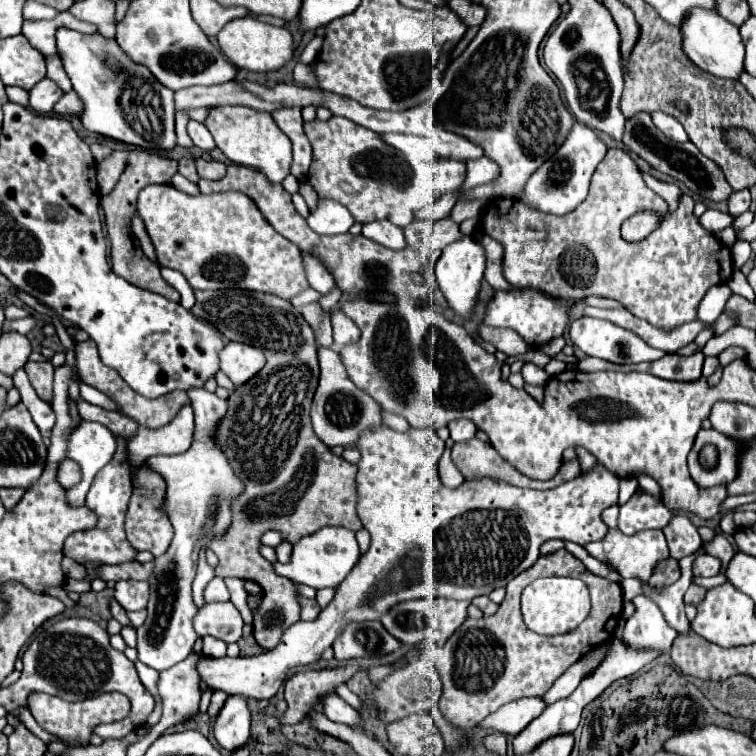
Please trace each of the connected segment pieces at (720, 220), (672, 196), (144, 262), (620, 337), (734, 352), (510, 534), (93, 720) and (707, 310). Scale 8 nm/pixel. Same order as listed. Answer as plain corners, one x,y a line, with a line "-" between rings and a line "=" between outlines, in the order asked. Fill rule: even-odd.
708,208
702,216
700,216
700,224
702,224
702,228
706,228
708,232
712,232
712,234
718,234
722,228
726,228
732,226
733,216
730,216
729,213
721,212
720,210
712,210
712,208
=
644,174
644,180
646,180
648,188
652,188
658,196
662,196
662,198
668,202
670,210
676,210
676,208
678,208
678,202
680,202
682,192
680,192
680,188
678,188
676,184
660,182
660,180
656,180
656,178
654,178
654,176
650,176
650,174
=
140,148
130,150
126,168
124,168
124,172
122,172
116,188
112,190
112,194
102,196
100,204
102,204
104,214
106,214
108,236
110,236
110,242
112,242
112,270
114,270
114,274
122,276
126,282
130,282
130,284
134,284
138,288
156,292
156,294
172,300
172,302
178,302
180,294
176,290
172,290
172,286
168,286
168,282
162,278
160,266
156,262
152,262
150,258
146,258
146,254
140,248
138,238
132,234
132,228
130,228
130,220
132,220
132,214
134,214
134,208
136,208
136,196
138,196
138,192
144,186
152,184
152,182
164,182
164,184
168,184
174,174
176,174
176,162
172,158
154,154
154,152
148,152
148,150
140,150
=
580,318
570,324
570,340
572,344
584,352
586,356
596,356
614,364
636,364
636,362
652,362
662,358
666,352
664,350
650,348
640,336
636,336
630,330
624,330
608,320
598,320
598,318
=
727,348
721,354
718,355
718,359
722,366
726,366
730,362
745,356
745,350
740,350
740,348
=
376,426
360,434
360,442
356,442
356,448
360,452
356,474
356,512
362,520
362,526
370,532
370,550
364,554
364,558
360,558
356,568
338,586
334,600
320,612
318,620
300,620
290,626
282,634
280,646
258,656
244,658
202,656
198,664
198,674
206,680
210,688
224,690
226,694
242,694
246,698
270,700
276,696
286,674
296,666
306,666
320,660
324,648
330,648
334,644
334,640
340,636
348,622
378,620
398,602
438,596
438,564
442,564
442,596
470,602
476,596
488,596
492,590
504,588
520,572
534,566
536,558
540,558
540,546
548,540
570,540
580,546
603,540
608,530
600,514
608,506
618,504
618,476
600,464
596,464
586,474
574,478
572,482
564,482
554,490
544,492
532,488
518,488
508,482
496,482
492,478
464,482
458,488
446,488
438,476
438,460
444,452
444,442
434,430
410,428
406,432
396,432
386,426
=
118,692
92,695
87,697
84,702
66,702
62,698
48,696
48,694
32,694
28,704
30,704
32,716
44,730
48,730
50,734
58,734
70,742
84,742
84,744
88,744
94,726
122,720
130,712
128,698
124,698
124,694
=
726,284
712,286
712,288
706,292
706,296
702,298
700,306
698,306
698,320
712,324
712,322
716,320
716,316
722,314
724,304
726,304
726,300
730,298
730,294
732,294
732,290
730,290

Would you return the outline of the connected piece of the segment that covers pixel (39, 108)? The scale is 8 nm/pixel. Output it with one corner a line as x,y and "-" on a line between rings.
44,78
30,90
30,108
38,114
48,114
52,112
54,104
60,100
62,94
64,92
58,88
58,84

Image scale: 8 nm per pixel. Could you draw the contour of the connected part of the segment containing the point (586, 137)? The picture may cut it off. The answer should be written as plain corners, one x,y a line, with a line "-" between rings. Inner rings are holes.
576,122
572,132
568,134
566,142
556,152
556,160
546,160
528,178
524,190
518,194
518,202
524,202
526,206
532,206
542,212
556,214
556,216
572,212
586,198
588,188
590,188
590,178
592,178
598,162
604,158
606,150
608,150
606,144
594,134
594,130

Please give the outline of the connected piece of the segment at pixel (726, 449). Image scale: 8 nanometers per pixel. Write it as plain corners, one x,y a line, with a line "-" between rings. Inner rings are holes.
712,428
700,430
696,436
696,442
694,442
694,448
688,456
688,468
692,472
694,482
702,488
732,482
738,474
738,454
740,454
740,446
736,442
728,440
724,434
712,430
-
704,444
714,444
718,450
718,460
712,470
706,470
700,464
700,450

